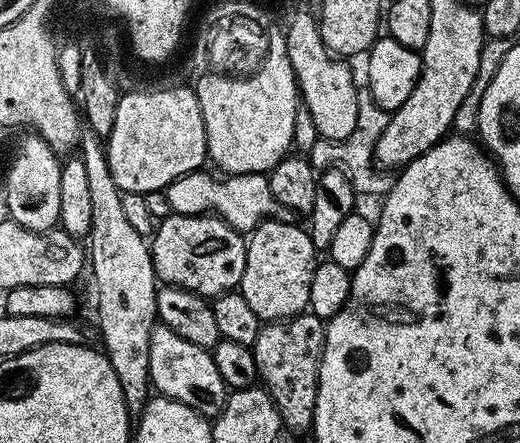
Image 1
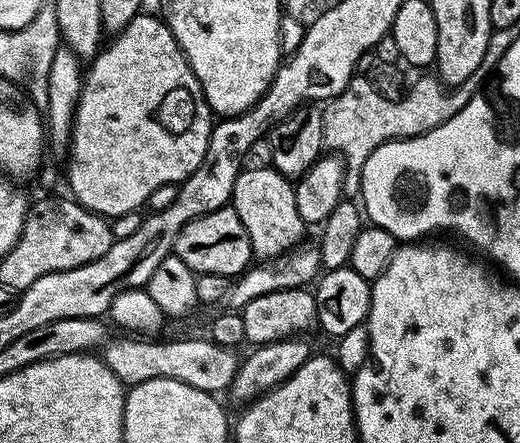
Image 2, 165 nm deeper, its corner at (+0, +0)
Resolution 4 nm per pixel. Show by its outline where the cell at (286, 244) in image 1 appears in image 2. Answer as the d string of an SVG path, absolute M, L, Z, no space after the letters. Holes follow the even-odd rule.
M250 168L243 169L237 179L233 188L232 199L230 201L231 207L239 216L245 230L248 231L248 236L252 240L253 249L260 248L267 254L279 254L289 247L293 242L299 241L300 228L302 228L302 221L297 209L296 192L293 183L291 184L285 179L287 178L279 169L272 168Z

